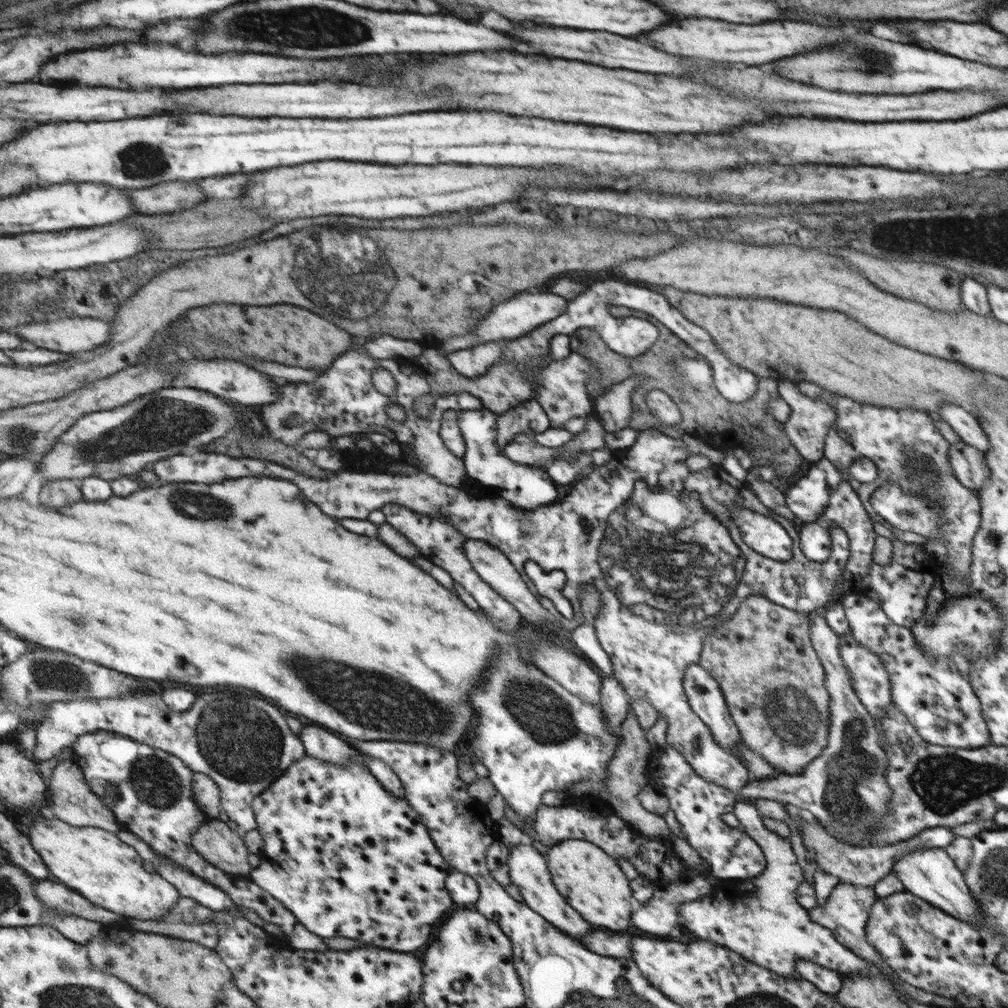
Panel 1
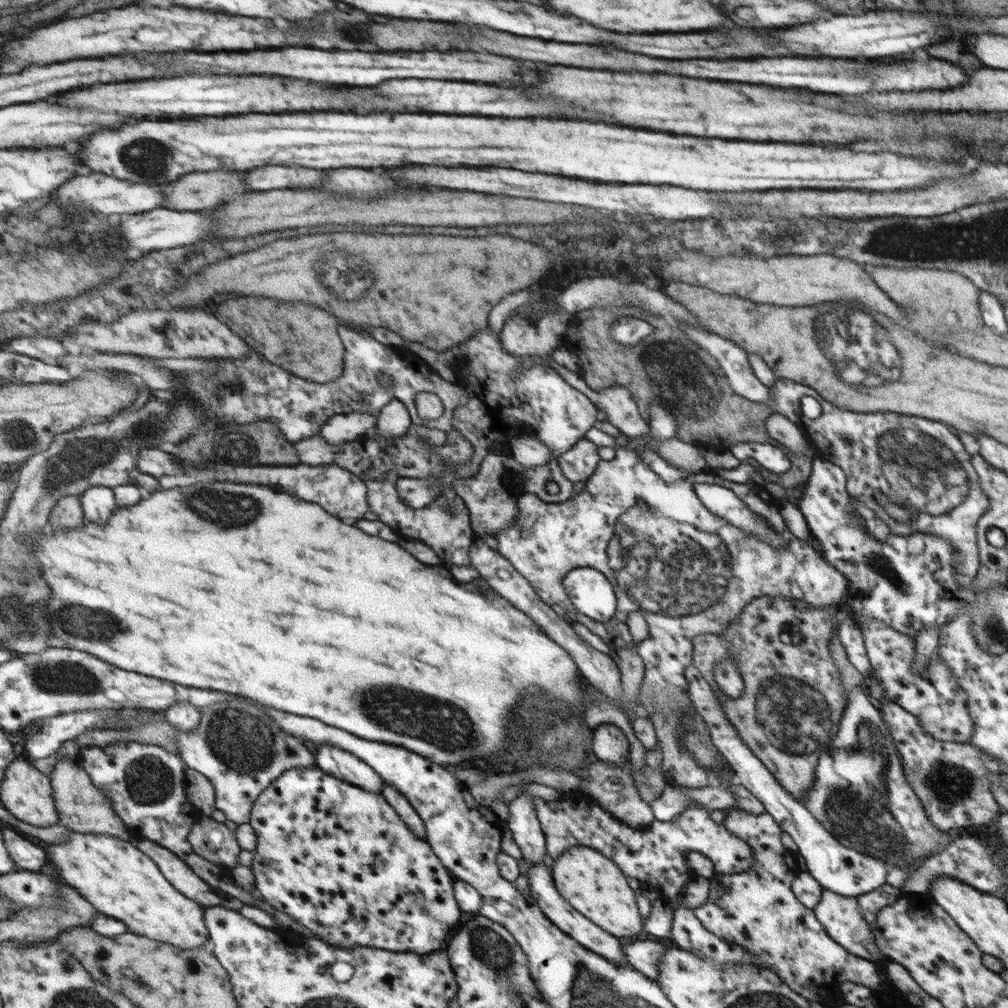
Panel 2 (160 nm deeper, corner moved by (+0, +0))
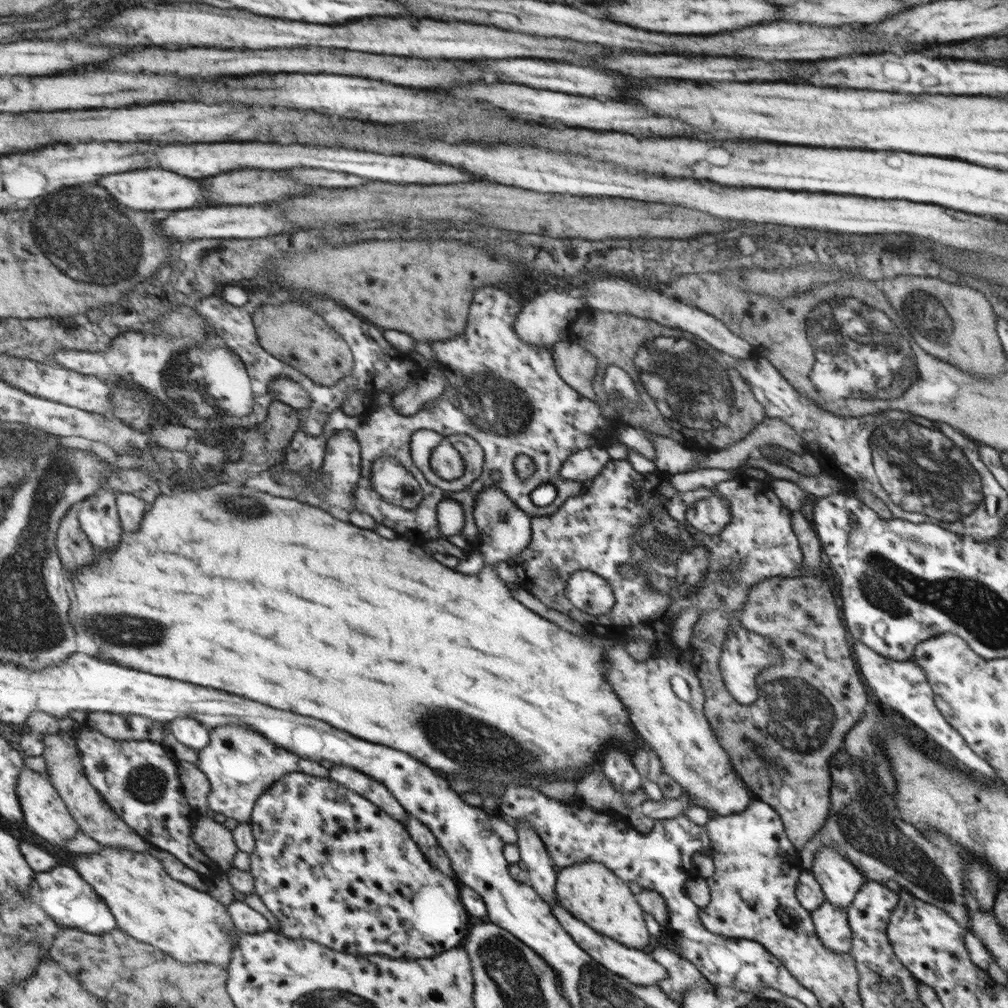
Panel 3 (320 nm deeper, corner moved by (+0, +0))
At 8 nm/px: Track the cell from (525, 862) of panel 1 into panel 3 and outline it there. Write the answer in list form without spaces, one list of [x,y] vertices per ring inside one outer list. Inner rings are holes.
[[[555,902],[551,910],[553,911],[553,916],[561,922],[562,927],[574,939],[575,944],[585,950],[587,954],[590,954],[591,958],[599,964],[602,964],[603,968],[607,968],[613,973],[618,973],[619,976],[626,977],[631,984],[638,984],[639,986],[657,985],[660,980],[663,980],[667,976],[666,968],[663,968],[663,965],[647,956],[646,952],[626,948],[625,945],[619,944],[619,942],[613,940],[611,937],[603,936],[597,930],[585,926],[583,922],[575,920],[573,916],[569,916],[569,912],[563,910],[557,902]]]

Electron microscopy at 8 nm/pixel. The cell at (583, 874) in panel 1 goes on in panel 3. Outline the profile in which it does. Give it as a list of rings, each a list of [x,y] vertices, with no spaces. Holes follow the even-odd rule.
[[[595,860],[576,862],[556,871],[557,883],[554,892],[557,894],[557,902],[563,908],[575,912],[579,920],[587,920],[586,924],[591,928],[603,936],[611,937],[626,948],[645,950],[645,946],[649,944],[649,934],[643,924],[641,905],[635,902],[633,894],[627,890],[627,884],[623,884],[620,877],[615,876],[609,868]]]

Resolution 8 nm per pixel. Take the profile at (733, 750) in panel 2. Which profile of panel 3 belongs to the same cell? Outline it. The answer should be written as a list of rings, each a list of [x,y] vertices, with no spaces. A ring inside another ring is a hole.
[[[822,846],[812,858],[809,872],[821,886],[825,902],[847,909],[860,888],[867,882],[858,867],[837,849]]]

